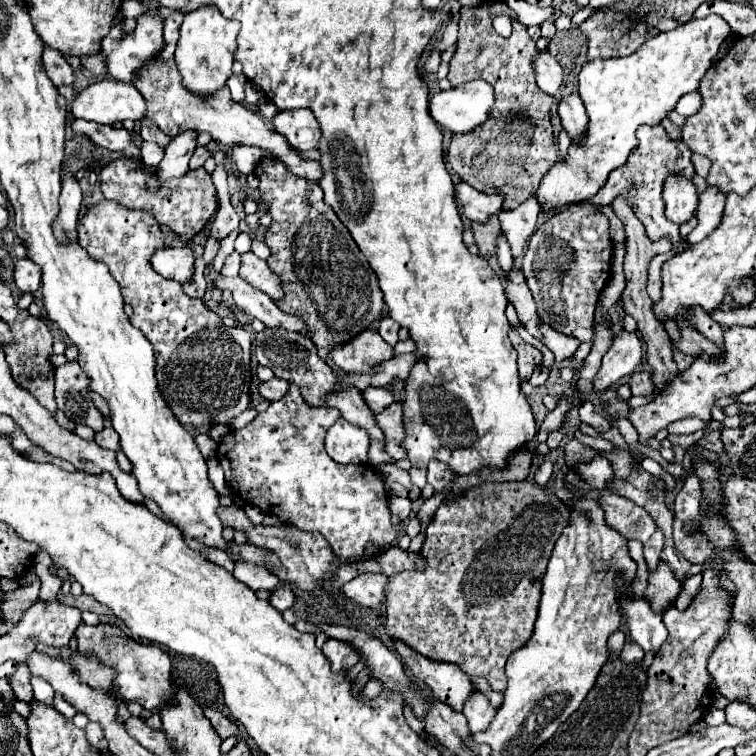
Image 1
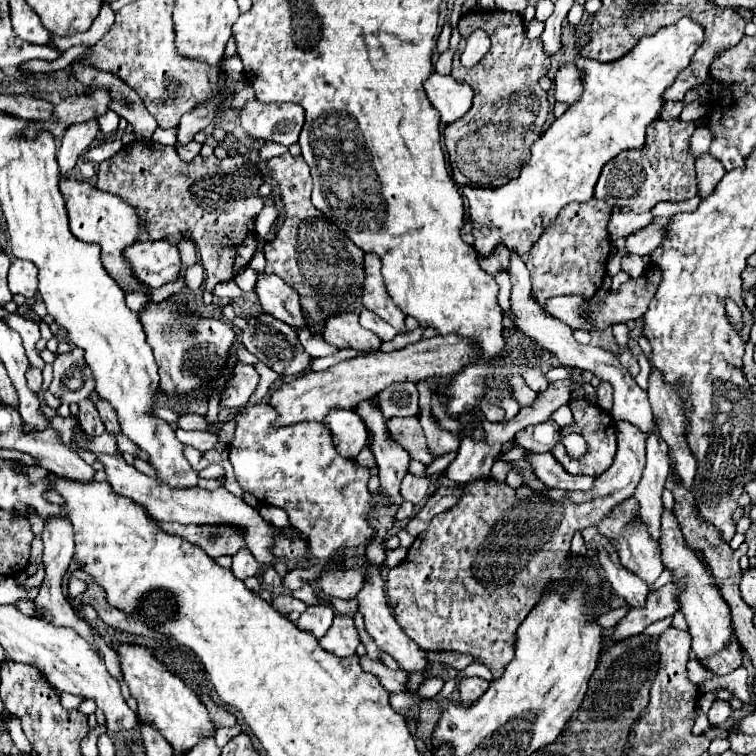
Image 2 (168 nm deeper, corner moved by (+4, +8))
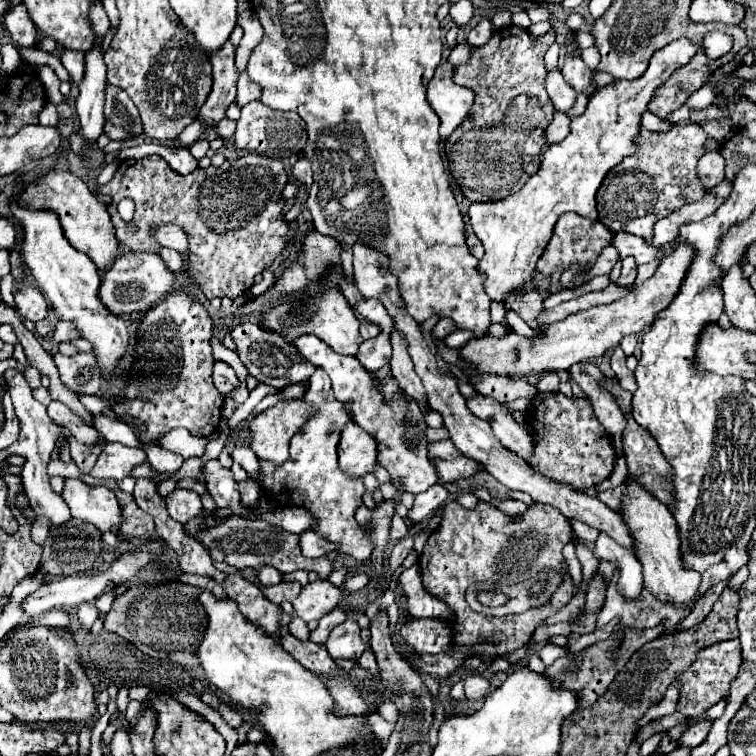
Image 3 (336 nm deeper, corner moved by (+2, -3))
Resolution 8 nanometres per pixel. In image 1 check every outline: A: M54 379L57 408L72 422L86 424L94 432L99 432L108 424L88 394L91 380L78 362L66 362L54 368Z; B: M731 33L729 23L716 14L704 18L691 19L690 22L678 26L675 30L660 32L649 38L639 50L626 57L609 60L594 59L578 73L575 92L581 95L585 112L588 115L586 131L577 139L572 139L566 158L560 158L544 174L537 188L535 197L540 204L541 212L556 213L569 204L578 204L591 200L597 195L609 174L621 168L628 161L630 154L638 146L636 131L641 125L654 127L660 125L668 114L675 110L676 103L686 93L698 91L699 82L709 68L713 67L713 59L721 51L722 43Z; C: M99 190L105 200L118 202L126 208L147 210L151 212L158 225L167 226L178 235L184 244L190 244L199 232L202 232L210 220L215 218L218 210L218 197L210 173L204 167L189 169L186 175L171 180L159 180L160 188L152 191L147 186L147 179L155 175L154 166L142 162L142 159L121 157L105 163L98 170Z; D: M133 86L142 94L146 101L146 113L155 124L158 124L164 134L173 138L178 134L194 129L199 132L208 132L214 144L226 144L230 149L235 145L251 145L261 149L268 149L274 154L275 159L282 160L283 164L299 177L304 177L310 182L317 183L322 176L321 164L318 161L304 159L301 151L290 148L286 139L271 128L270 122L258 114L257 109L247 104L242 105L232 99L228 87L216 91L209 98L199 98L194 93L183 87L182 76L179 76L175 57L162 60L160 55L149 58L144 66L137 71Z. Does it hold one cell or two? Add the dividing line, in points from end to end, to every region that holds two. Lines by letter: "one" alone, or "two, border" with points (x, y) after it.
A: one
B: one
C: one
D: one

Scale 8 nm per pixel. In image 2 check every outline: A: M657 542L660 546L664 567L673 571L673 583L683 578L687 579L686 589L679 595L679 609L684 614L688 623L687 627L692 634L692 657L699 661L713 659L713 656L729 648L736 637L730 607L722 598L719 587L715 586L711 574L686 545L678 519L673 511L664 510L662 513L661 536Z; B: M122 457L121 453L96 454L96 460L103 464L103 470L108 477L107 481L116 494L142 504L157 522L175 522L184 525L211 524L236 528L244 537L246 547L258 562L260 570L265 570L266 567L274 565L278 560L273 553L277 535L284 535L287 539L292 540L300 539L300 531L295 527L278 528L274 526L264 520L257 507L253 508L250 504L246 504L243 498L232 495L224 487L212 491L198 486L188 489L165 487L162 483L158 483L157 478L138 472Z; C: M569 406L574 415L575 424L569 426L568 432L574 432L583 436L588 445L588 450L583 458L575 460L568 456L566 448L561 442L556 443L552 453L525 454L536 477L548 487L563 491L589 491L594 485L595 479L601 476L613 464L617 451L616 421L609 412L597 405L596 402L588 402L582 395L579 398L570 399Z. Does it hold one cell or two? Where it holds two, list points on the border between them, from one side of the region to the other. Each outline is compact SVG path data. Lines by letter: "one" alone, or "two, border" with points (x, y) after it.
A: one
B: one
C: two, border (552, 453), (557, 461), (570, 473), (590, 475), (594, 479)

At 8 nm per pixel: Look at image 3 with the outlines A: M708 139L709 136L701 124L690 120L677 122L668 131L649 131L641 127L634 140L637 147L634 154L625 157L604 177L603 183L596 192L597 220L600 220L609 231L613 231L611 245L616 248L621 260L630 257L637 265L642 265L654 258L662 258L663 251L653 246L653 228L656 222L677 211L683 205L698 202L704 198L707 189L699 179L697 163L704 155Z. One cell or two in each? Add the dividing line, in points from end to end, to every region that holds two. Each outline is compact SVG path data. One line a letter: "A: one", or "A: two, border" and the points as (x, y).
A: two, border (613, 232), (624, 230), (639, 236), (646, 243), (652, 245)

